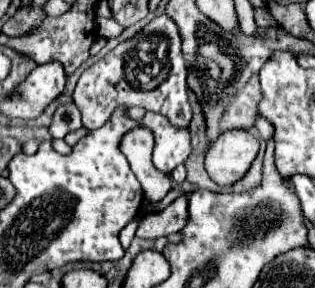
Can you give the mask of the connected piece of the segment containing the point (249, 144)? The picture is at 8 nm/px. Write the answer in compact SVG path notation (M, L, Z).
M228 130L210 144L206 152L206 170L220 186L240 180L258 154L258 140L246 130Z

